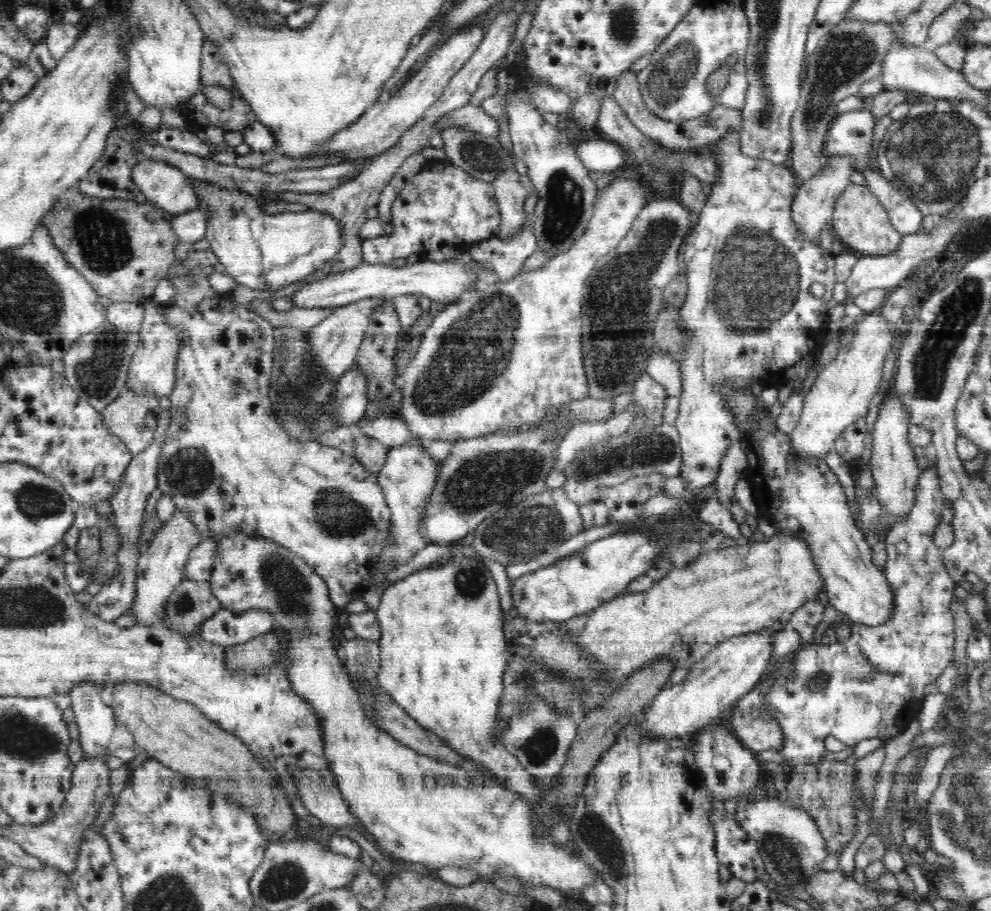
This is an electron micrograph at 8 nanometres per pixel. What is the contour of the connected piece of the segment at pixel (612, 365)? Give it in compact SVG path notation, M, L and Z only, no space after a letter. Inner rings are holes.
M651 197L638 213L631 229L615 250L598 259L583 286L582 303L582 364L588 383L588 394L594 399L612 399L633 392L640 372L647 366L650 350L655 350L654 323L663 308L662 291L680 273L678 250L692 226L692 213L674 197Z

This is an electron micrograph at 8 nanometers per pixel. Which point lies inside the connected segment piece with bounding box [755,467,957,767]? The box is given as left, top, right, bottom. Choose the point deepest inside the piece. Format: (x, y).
(871, 685)

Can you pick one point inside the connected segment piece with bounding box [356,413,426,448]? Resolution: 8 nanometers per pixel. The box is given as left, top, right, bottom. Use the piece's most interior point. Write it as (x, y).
(392, 431)

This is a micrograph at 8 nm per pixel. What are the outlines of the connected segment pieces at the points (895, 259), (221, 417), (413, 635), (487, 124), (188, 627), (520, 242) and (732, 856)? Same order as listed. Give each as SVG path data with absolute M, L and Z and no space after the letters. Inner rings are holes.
M954 217L950 219L940 219L935 221L935 225L931 232L925 230L913 232L912 234L902 235L901 243L898 250L887 255L860 255L856 264L852 267L849 277L845 280L846 289L844 290L844 304L837 304L828 310L828 321L838 322L845 316L845 306L853 302L853 298L859 294L872 290L873 288L885 288L889 291L897 288L901 279L912 277L919 270L920 263L923 261L937 260L940 254L950 244L954 234L956 234L968 219L962 217Z
M202 267L194 268L187 276L166 275L175 288L174 297L164 305L164 317L166 324L177 326L179 330L179 351L175 364L175 385L170 399L170 426L166 433L166 440L161 446L157 466L157 488L164 495L172 497L177 511L184 513L188 519L196 525L200 532L201 541L228 537L229 534L244 533L252 538L264 538L278 543L278 545L289 549L294 555L306 561L318 574L330 593L331 601L336 607L344 607L352 600L362 597L372 584L372 578L376 576L379 569L380 554L390 542L390 509L383 493L383 488L377 481L377 475L368 472L353 456L342 452L334 447L318 444L316 441L305 441L298 443L290 440L286 430L288 427L280 424L273 416L269 398L270 380L273 371L273 360L275 358L275 327L254 312L248 310L246 305L240 305L234 300L232 291L216 292L210 286L207 275L202 272Z
M461 555L453 556L452 560L437 568L428 566L421 569L388 586L382 594L379 607L374 610L381 626L381 636L378 640L381 663L376 676L378 686L384 689L394 702L402 706L420 727L438 735L462 757L470 757L472 761L480 763L498 784L516 792L530 804L540 803L543 800L543 791L538 790L532 781L532 775L495 737L498 735L495 722L504 688L502 677L511 654L506 645L498 588L490 569L478 558L465 558ZM442 626L448 626L448 632L452 632L452 626L458 626L462 630L462 634L458 634L462 642L434 642L450 642L450 636L446 636L448 640L442 640Z
M472 104L454 110L446 117L438 120L434 134L439 134L446 127L458 127L468 131L479 132L486 137L498 137L498 134L500 134L498 120L492 118L490 114L486 114L481 106L472 106Z
M185 578L175 589L175 592L170 595L170 598L168 598L166 608L164 608L166 609L166 618L164 618L162 624L172 631L184 633L186 637L193 637L197 635L201 622L210 618L210 615L213 615L221 608L221 602L214 596L209 581L195 582L194 580Z
M528 216L522 232L503 241L498 236L482 239L467 248L471 259L488 271L495 272L500 282L512 280L523 272L523 263L536 249L533 219Z
M714 800L707 821L715 832L718 862L726 866L734 877L746 883L759 880L765 868L756 841L738 825L734 815L724 813L723 802Z

